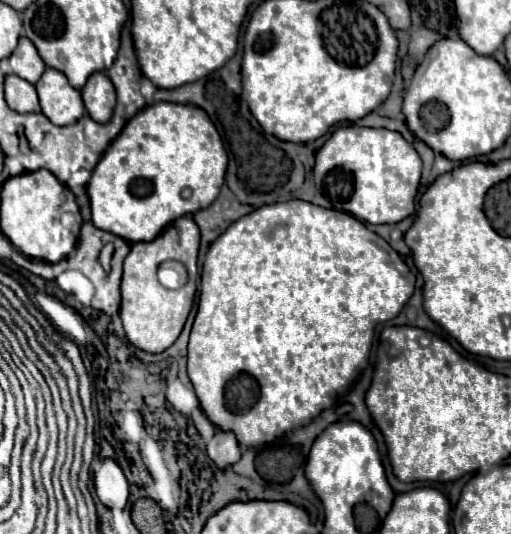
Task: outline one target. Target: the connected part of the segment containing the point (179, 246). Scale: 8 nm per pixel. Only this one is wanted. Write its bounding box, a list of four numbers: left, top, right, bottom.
[120,217,200,353]

